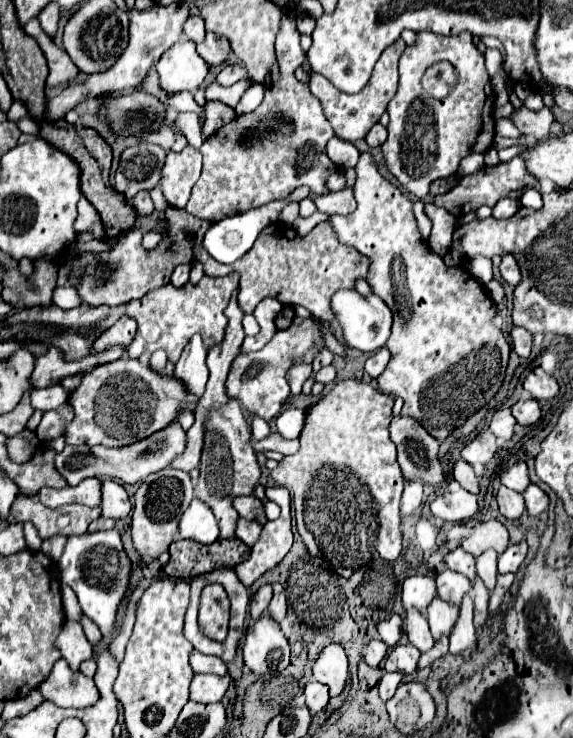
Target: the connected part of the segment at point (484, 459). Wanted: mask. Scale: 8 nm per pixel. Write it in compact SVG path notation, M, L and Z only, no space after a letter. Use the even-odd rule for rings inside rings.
M484 430L462 448L462 458L474 468L482 468L496 456L496 452L498 452L496 436L490 430Z

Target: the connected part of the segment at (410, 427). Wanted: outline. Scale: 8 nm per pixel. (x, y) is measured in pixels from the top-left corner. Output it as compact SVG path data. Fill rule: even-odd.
M394 416L390 438L398 446L398 462L404 480L420 480L428 486L446 482L446 472L438 460L440 442L434 440L414 418Z

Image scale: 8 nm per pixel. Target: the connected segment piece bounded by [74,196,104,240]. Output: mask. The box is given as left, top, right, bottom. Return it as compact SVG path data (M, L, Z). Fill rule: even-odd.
M84 196L78 202L78 218L74 222L74 230L76 232L92 230L94 238L98 238L98 240L104 238L104 230L102 230L102 224L100 224L100 214L98 214L98 210Z

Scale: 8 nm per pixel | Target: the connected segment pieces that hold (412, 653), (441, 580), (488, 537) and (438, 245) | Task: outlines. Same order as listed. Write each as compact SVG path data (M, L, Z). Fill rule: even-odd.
M398 644L392 648L386 656L384 668L386 672L402 672L402 674L414 674L418 668L420 650L412 644Z
M444 570L442 574L436 576L436 586L438 586L438 596L442 600L460 606L464 594L472 588L472 582L466 576L458 574L458 572Z
M490 520L484 524L478 524L468 538L462 540L462 548L470 552L472 556L480 556L482 552L494 548L498 554L506 550L510 544L508 530L500 520Z
M432 202L426 204L426 216L432 220L432 234L428 238L428 244L430 248L444 256L450 248L450 242L452 242L452 232L454 232L454 226L456 226L456 218L452 214L448 214L446 210L434 206Z

